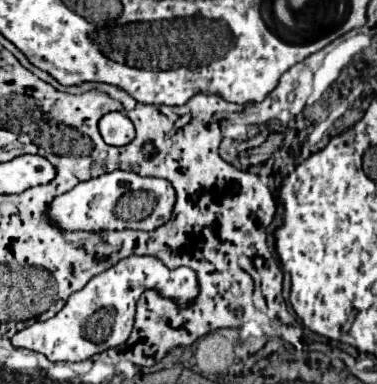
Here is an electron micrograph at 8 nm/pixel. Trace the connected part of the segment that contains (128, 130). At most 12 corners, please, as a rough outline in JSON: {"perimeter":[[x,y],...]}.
{"perimeter":[[109,112],[99,122],[103,140],[125,146],[135,126],[123,112]]}

